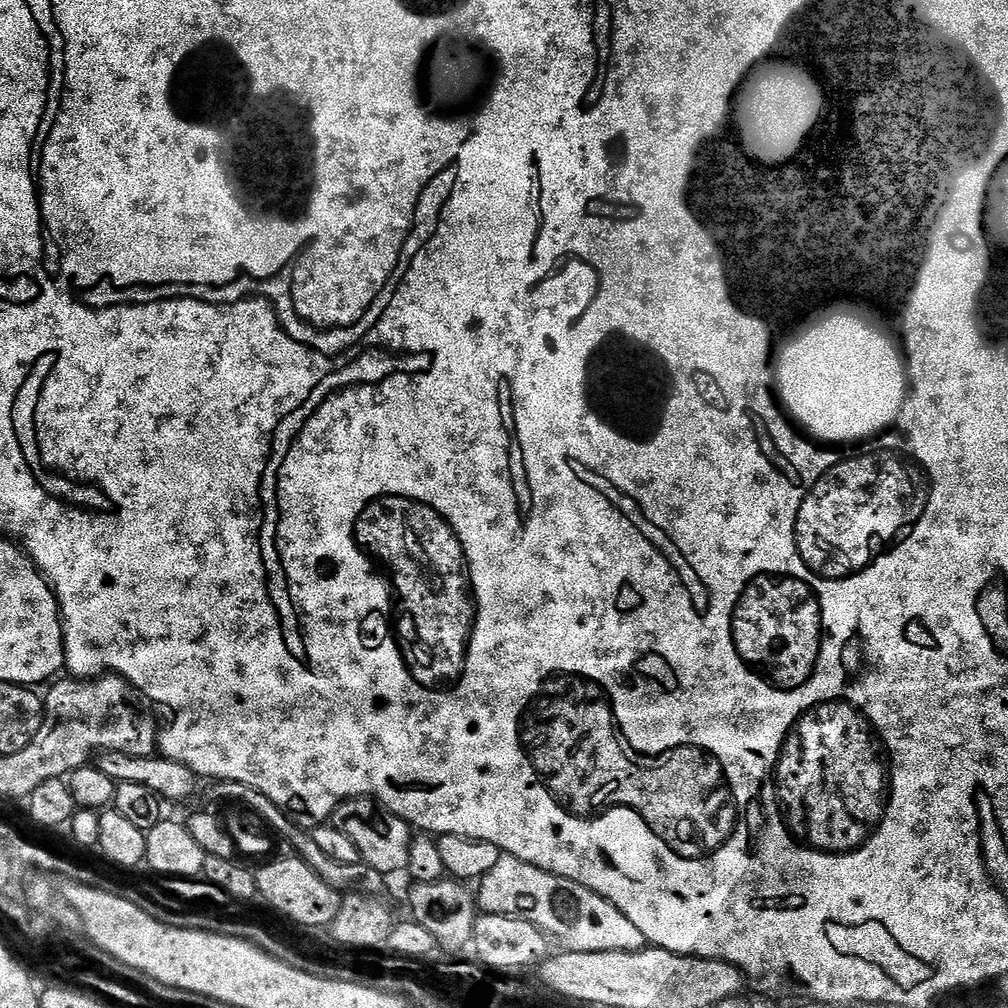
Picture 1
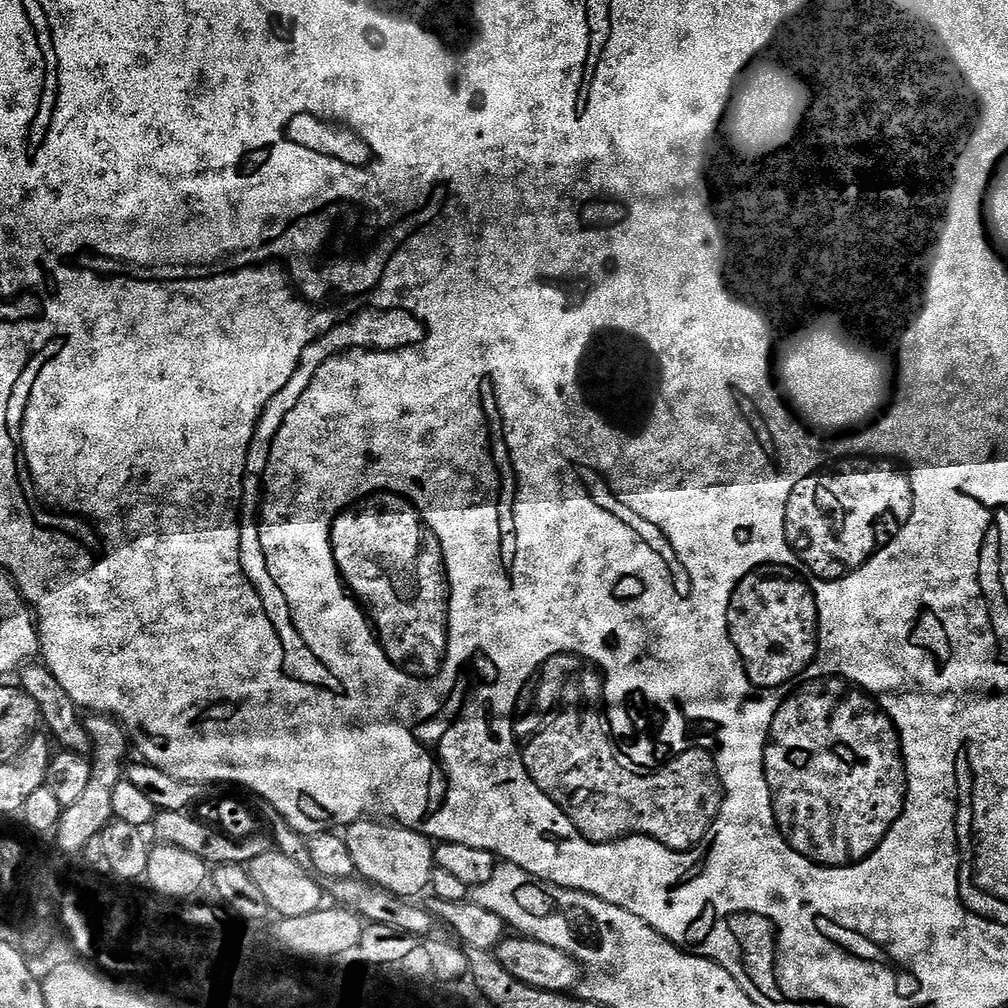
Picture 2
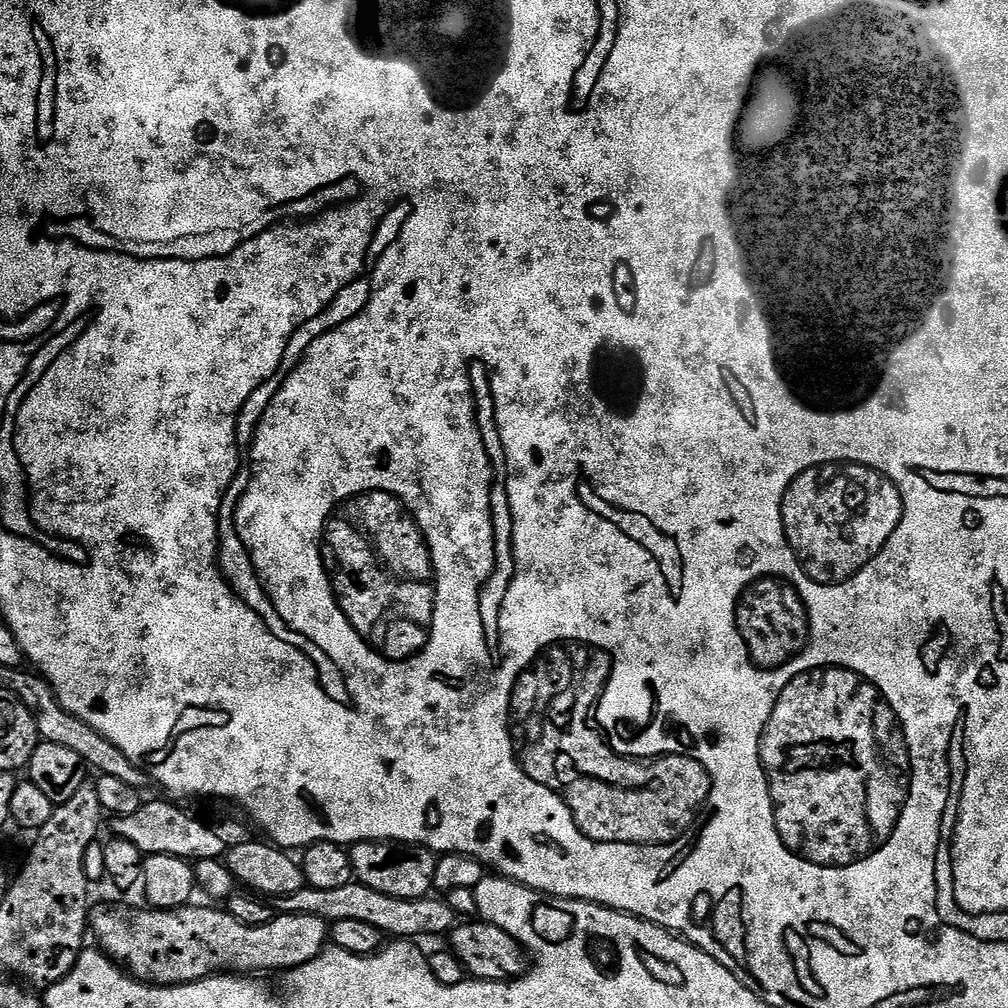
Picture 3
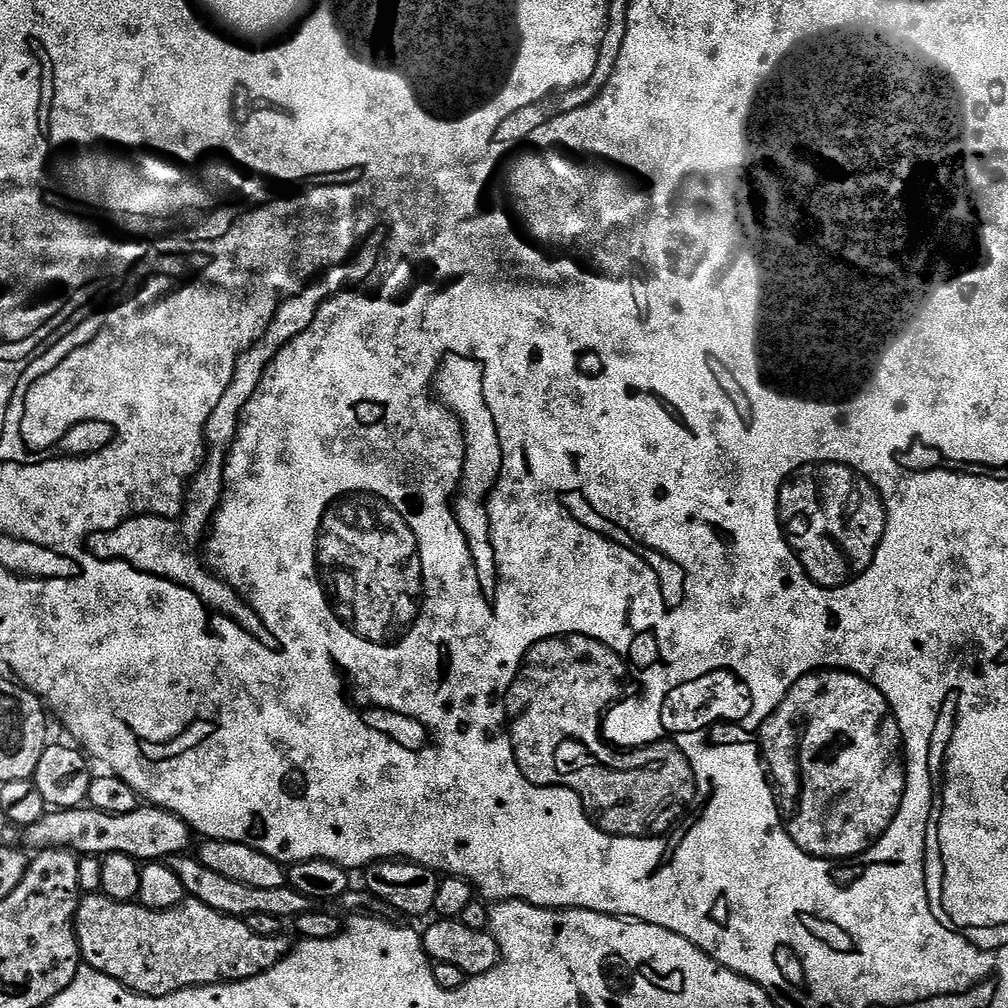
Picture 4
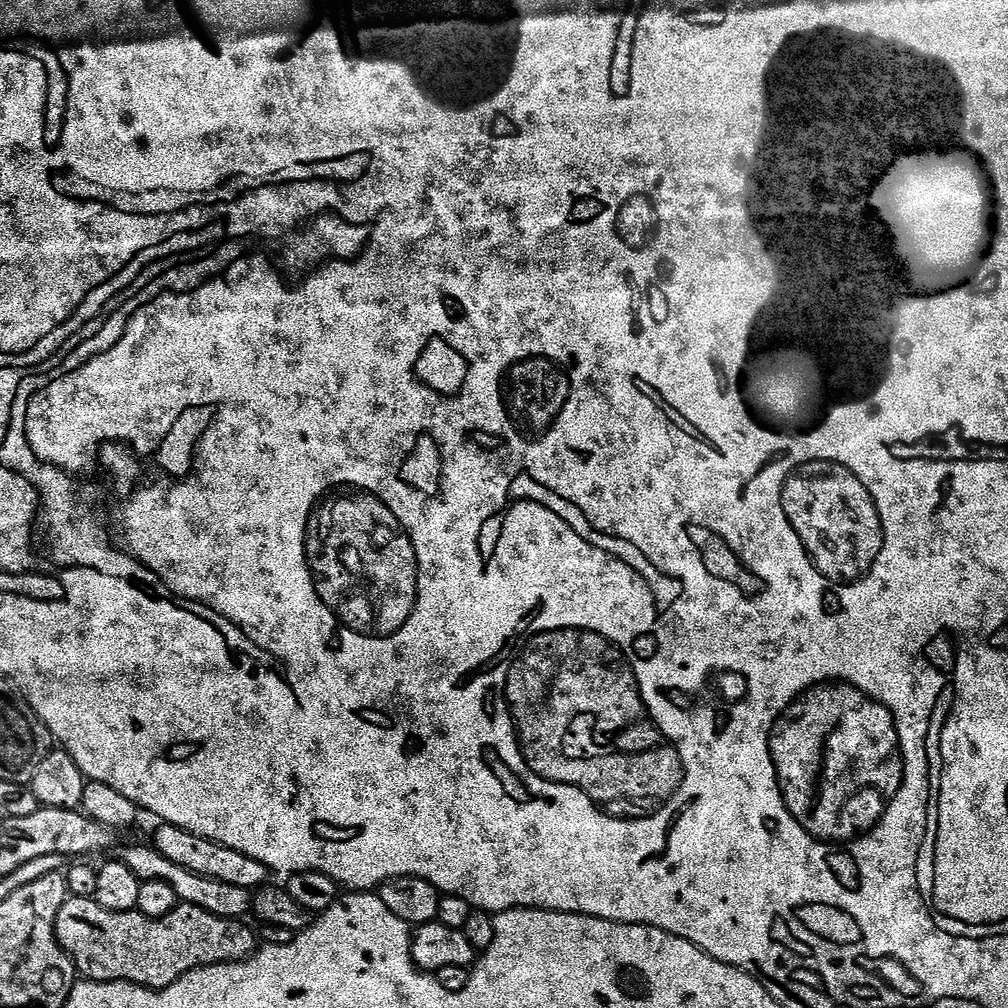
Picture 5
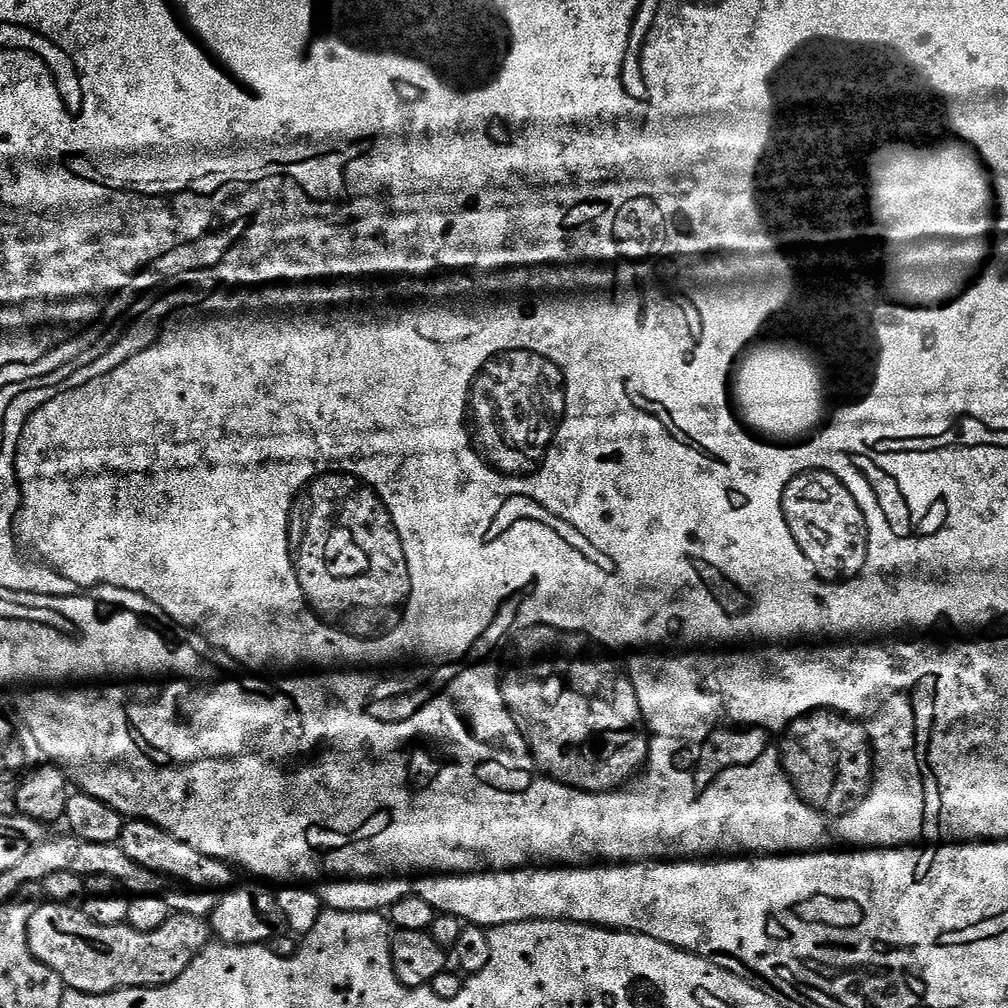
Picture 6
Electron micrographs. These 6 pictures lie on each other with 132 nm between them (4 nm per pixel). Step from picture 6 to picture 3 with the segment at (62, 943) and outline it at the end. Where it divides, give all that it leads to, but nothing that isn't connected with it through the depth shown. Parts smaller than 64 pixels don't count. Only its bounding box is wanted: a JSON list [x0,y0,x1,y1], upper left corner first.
[90,904,330,986]

